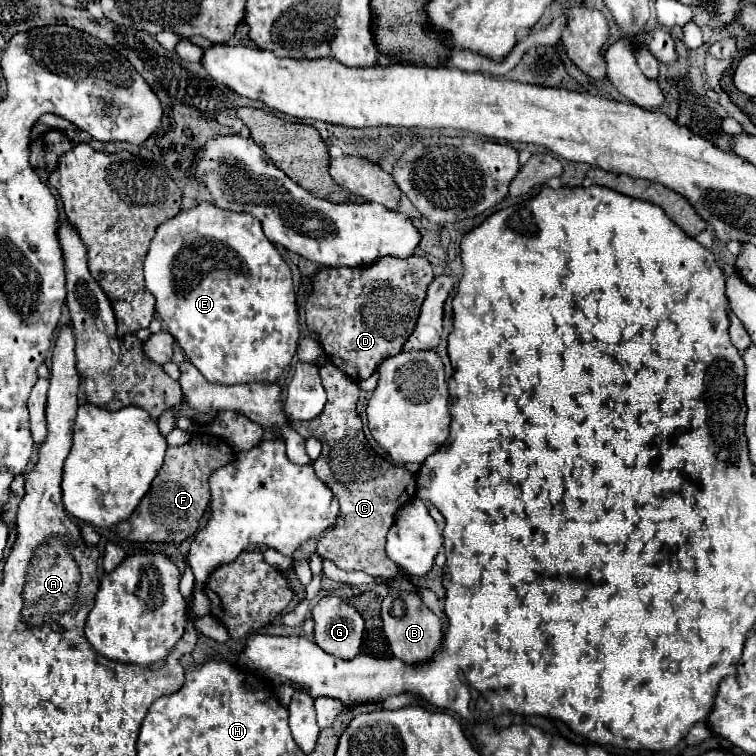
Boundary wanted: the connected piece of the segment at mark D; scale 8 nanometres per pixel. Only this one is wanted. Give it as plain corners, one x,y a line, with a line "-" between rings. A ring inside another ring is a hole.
386,256
368,268
322,268
312,278
306,324
318,334
328,360
352,380
362,382
384,358
402,352
432,280
432,266
422,256
404,260

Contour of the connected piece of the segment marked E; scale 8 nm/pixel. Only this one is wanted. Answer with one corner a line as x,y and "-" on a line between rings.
208,202
182,210
156,228
144,260
144,278
146,288
156,298
156,312
162,326
174,336
188,360
208,382
276,382
290,366
300,338
292,270
276,246
264,236
254,216
220,210

